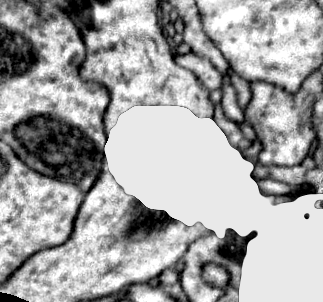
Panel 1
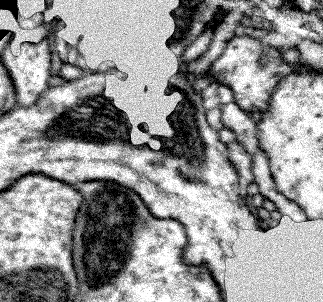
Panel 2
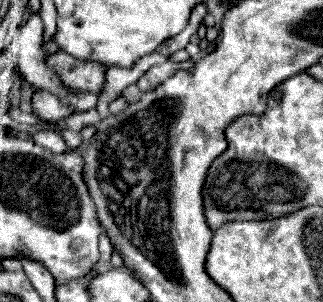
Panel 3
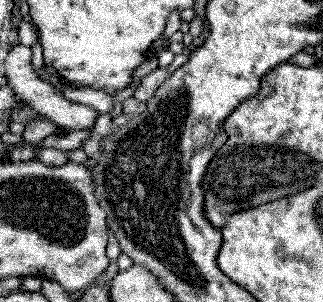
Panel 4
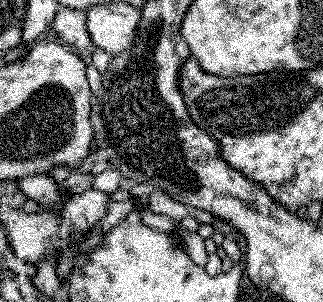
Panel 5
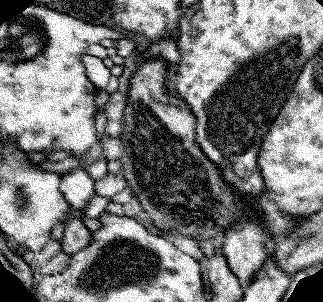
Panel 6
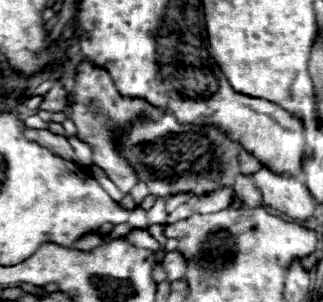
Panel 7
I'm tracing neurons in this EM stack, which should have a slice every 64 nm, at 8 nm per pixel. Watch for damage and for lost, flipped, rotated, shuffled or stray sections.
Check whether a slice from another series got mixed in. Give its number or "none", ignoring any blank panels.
none

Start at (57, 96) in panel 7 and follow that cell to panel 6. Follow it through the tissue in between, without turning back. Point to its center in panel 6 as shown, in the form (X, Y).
(125, 46)

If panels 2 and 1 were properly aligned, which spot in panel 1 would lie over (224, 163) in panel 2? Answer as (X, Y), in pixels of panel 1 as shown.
(190, 90)

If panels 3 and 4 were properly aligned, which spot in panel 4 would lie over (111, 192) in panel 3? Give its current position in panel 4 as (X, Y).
(116, 196)

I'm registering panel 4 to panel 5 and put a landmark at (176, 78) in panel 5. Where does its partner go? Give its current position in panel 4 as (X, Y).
(196, 222)

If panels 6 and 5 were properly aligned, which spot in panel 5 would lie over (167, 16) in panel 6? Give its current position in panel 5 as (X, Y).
(280, 227)

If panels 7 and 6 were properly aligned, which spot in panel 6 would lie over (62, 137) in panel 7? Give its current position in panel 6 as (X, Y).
(108, 72)

